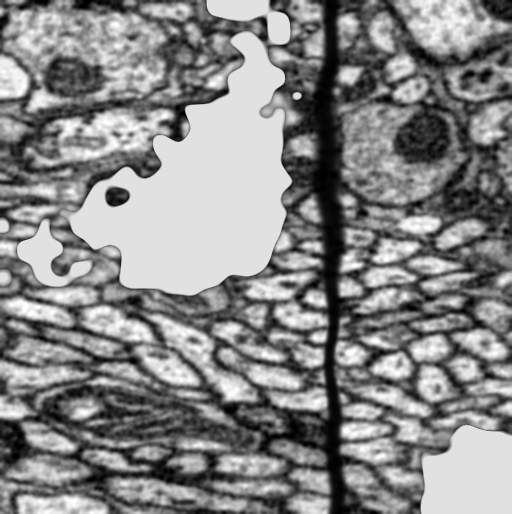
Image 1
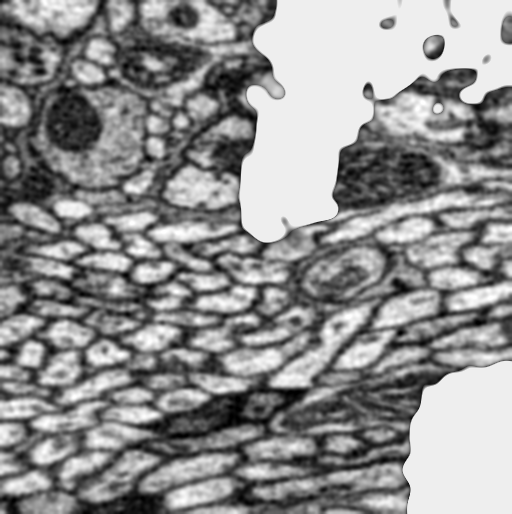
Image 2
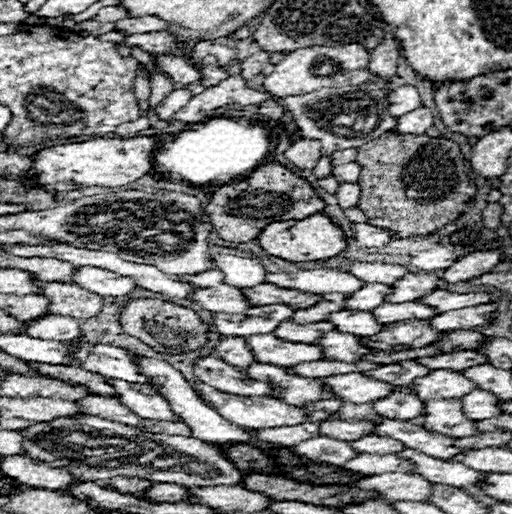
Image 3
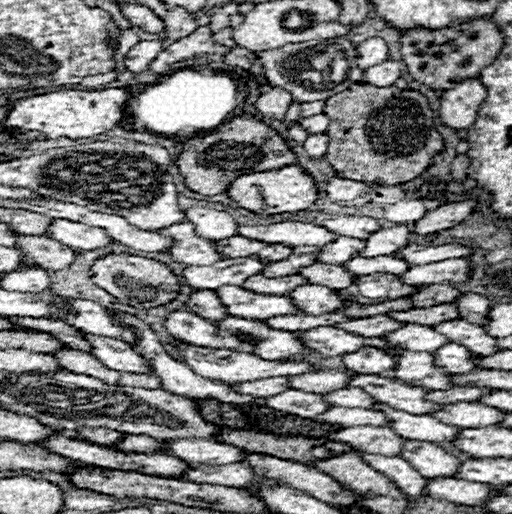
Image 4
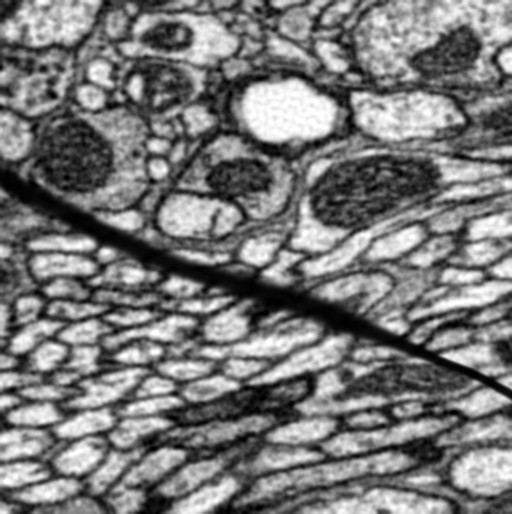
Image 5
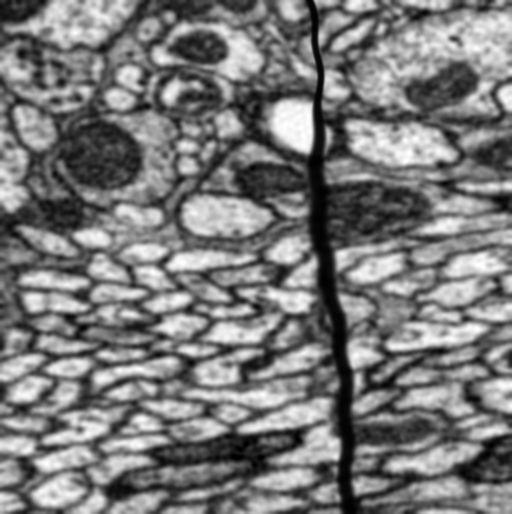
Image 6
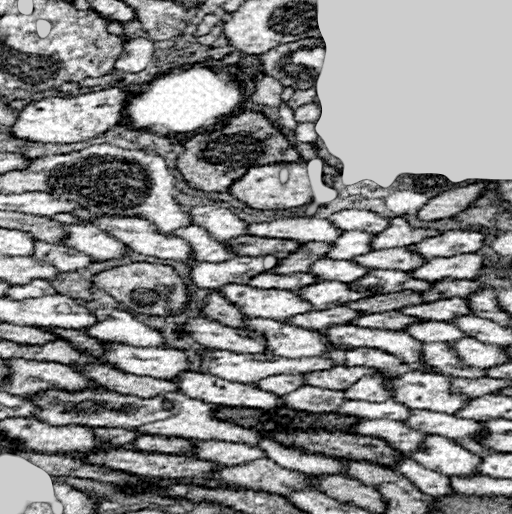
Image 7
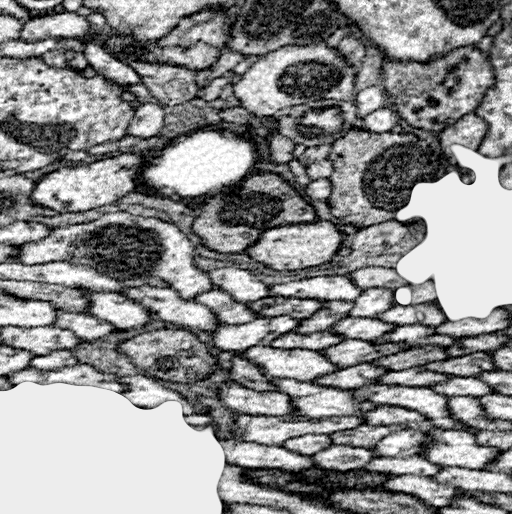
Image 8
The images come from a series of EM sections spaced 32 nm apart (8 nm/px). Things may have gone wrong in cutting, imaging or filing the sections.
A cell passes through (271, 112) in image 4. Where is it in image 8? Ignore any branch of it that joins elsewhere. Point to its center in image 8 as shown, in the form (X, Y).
(282, 148)

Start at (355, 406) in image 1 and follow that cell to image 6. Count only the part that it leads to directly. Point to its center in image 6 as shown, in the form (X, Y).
(137, 422)

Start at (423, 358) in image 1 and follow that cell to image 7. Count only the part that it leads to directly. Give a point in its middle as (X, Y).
(429, 331)

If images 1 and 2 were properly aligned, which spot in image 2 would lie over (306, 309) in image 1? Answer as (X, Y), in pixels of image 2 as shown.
(228, 291)

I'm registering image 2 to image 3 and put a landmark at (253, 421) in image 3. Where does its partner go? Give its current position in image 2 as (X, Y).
(250, 372)

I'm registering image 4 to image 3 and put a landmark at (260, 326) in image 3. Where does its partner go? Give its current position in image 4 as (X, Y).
(227, 278)

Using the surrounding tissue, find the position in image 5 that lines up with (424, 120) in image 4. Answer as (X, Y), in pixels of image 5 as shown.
(50, 151)

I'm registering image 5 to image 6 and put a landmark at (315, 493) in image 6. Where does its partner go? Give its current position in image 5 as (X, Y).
(324, 446)

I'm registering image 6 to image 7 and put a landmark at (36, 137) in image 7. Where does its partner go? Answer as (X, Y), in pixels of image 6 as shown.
(429, 162)

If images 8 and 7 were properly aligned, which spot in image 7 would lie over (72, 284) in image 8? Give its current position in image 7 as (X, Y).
(56, 216)

